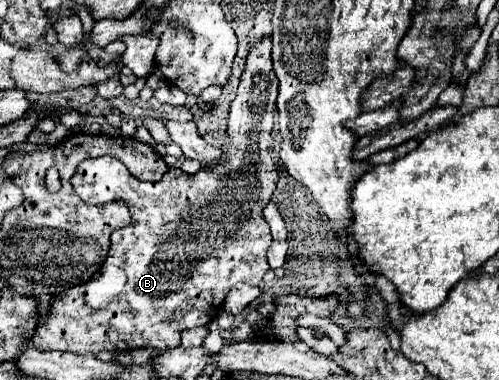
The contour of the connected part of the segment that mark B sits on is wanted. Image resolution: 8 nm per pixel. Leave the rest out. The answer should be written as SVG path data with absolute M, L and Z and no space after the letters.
M264 38L248 52L236 98L230 102L228 142L218 164L202 168L202 172L194 176L184 174L180 168L172 168L160 182L140 182L132 178L128 168L112 156L90 158L78 164L78 170L70 180L74 192L84 202L110 202L110 198L122 198L132 214L132 224L112 232L112 246L98 274L84 284L62 290L62 294L52 298L46 322L38 324L38 330L34 330L26 346L94 354L102 350L124 352L144 346L158 350L174 348L180 346L180 334L184 330L206 326L218 316L222 302L234 284L246 282L258 286L262 282L270 269L267 252L272 244L272 234L262 216L262 208L266 202L270 202L278 182L272 138L278 78L272 70L270 48L270 38Z

